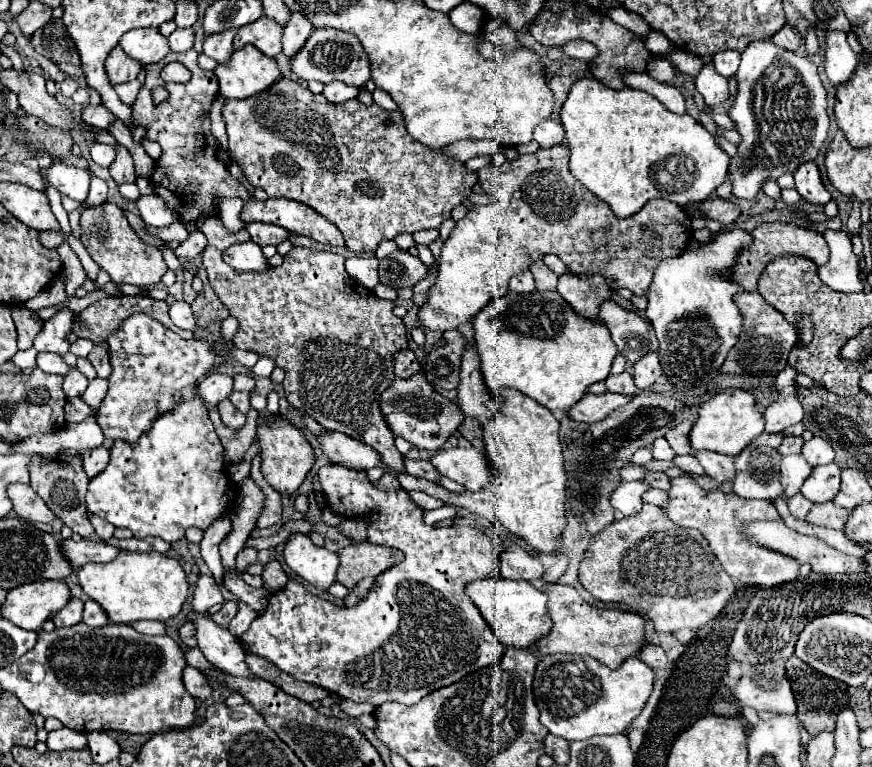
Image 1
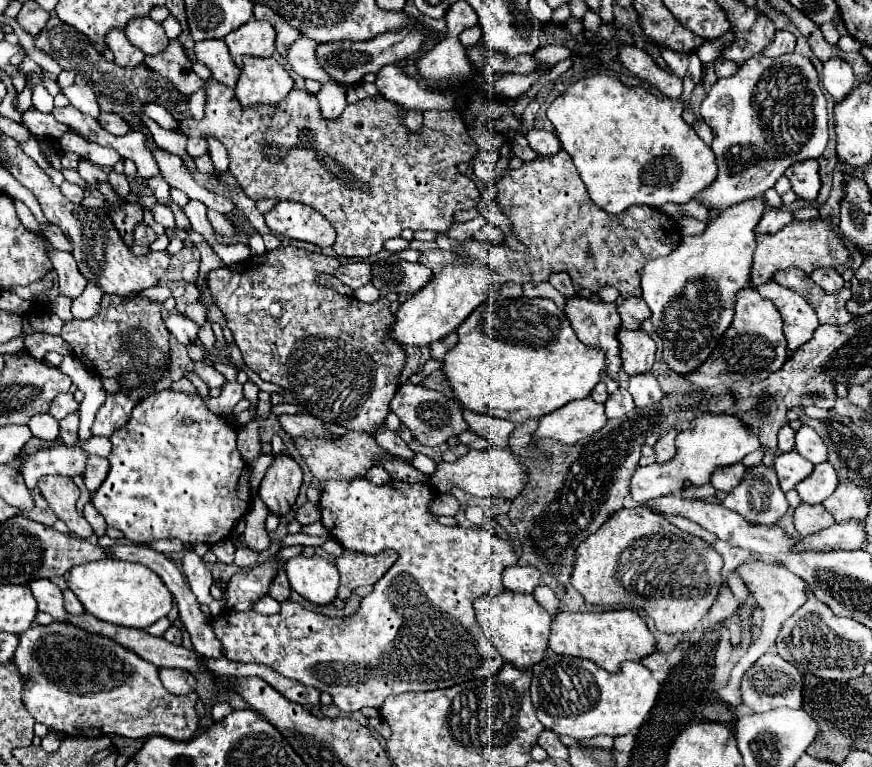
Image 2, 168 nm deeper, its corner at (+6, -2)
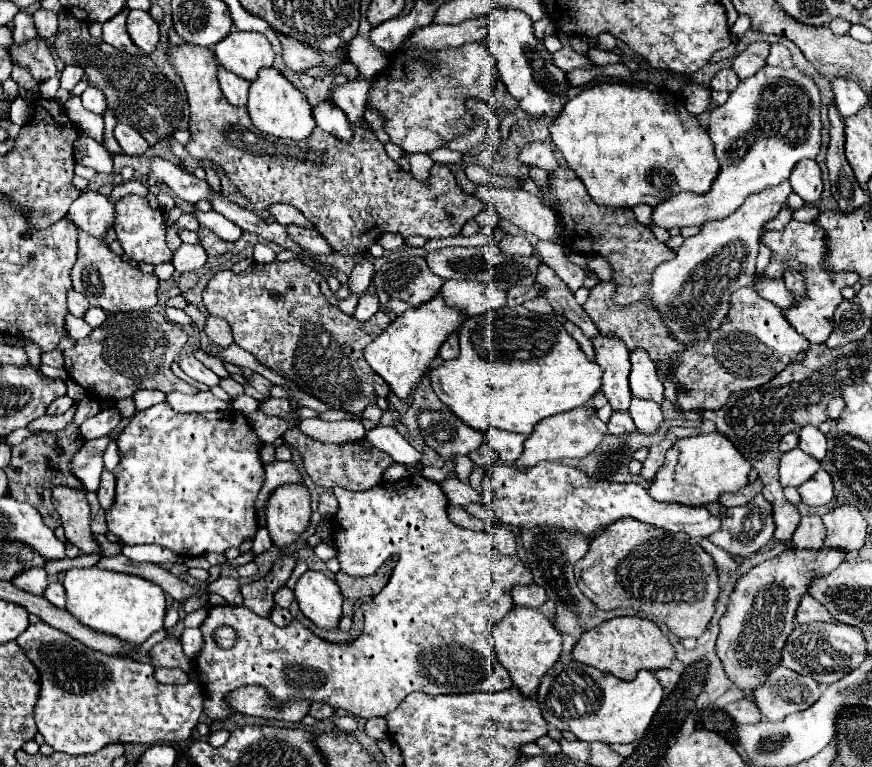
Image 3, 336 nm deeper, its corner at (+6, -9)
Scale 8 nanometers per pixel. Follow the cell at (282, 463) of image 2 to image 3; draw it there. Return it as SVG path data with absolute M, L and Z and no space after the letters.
M303 484L279 486L267 502L267 530L273 544L289 548L309 526L311 496Z

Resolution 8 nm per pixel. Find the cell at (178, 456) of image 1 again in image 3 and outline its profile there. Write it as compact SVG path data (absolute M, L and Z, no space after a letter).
M155 404L147 410L137 412L129 424L119 432L117 436L117 446L119 446L119 454L121 454L121 462L115 468L115 478L117 478L117 496L115 496L115 504L113 508L107 512L107 526L109 532L113 532L115 536L119 536L121 544L159 544L163 548L169 548L171 552L179 554L179 556L205 556L209 552L225 552L229 548L239 548L245 540L253 540L257 534L257 510L255 510L255 500L257 494L263 488L265 482L265 464L261 462L259 450L263 446L263 442L259 440L259 436L253 432L249 420L237 412L237 410L219 410L219 412L201 412L201 414L177 414L169 408L169 404Z

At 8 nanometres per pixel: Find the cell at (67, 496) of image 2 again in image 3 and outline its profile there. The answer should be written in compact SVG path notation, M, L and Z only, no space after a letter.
M57 486L53 488L53 504L63 520L67 542L75 544L85 554L99 552L99 542L91 534L91 516L85 492Z

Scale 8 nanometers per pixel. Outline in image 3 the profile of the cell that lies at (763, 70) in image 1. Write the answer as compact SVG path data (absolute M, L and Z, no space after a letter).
M765 66L755 76L739 82L737 90L729 94L729 100L723 106L715 106L711 110L709 136L715 146L717 160L721 164L721 172L713 182L713 188L707 194L681 192L671 196L669 200L657 204L651 212L651 224L671 230L673 226L701 226L707 220L721 220L733 214L749 194L761 192L767 186L775 186L789 178L795 164L803 158L815 158L821 148L821 120L819 120L819 88L797 68L773 68Z

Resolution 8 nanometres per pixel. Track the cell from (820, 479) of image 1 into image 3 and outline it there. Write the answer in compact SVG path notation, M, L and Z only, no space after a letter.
M821 468L815 476L811 476L805 484L799 486L799 494L801 494L801 500L809 506L829 504L833 498L831 476Z

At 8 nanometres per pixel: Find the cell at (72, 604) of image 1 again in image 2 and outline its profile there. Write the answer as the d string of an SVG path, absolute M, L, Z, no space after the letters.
M35 579L29 583L29 587L39 603L39 611L49 613L59 623L67 621L65 601L61 597L61 589L55 583L51 583L49 579Z

